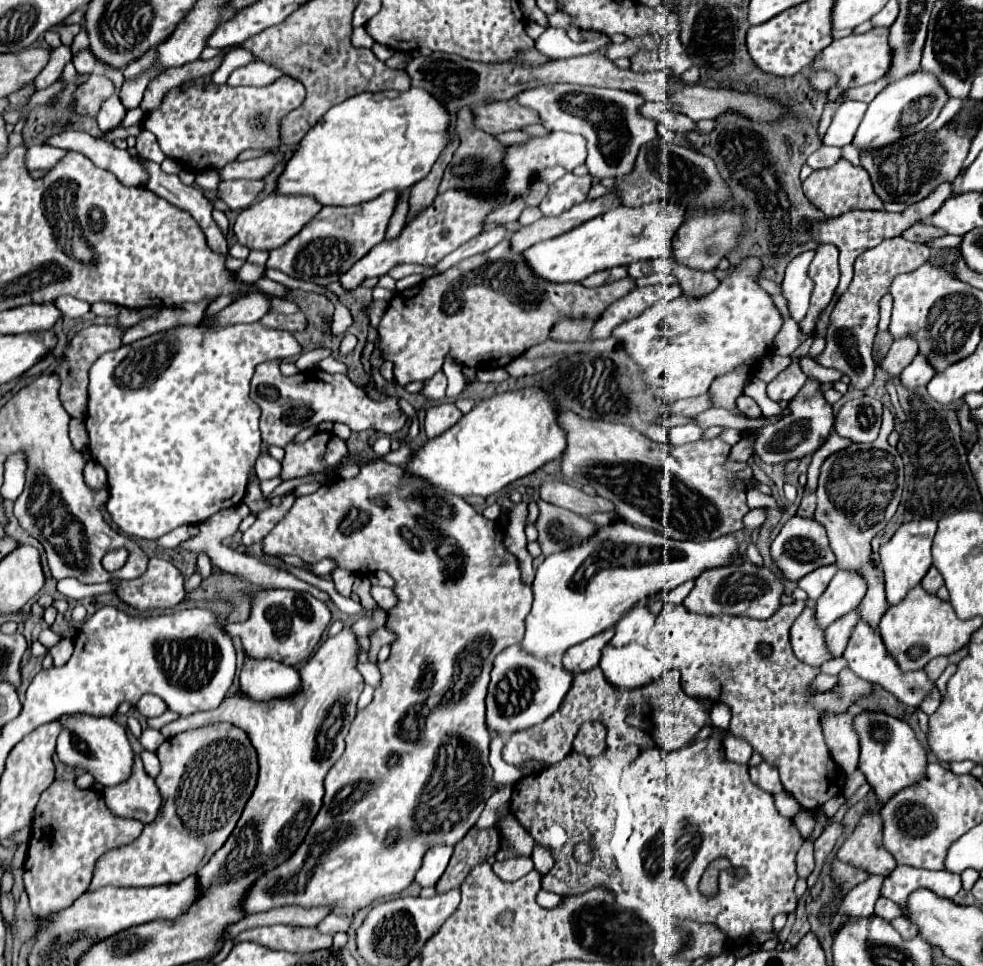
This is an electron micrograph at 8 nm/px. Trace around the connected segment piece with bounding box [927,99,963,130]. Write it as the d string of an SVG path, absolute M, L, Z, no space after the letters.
M950 99L941 111L941 114L939 115L937 120L935 120L935 122L933 122L933 124L931 124L931 126L929 126L927 130L933 130L933 128L943 127L962 108L962 106L963 101L959 99Z

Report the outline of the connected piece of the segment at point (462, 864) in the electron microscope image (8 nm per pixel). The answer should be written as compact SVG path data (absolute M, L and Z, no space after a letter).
M473 826L471 832L467 832L467 836L463 840L459 840L459 844L455 844L449 866L435 886L437 892L441 894L441 892L461 886L461 882L471 872L471 868L477 866L479 862L485 862L487 858L495 856L497 850L499 850L497 828L481 830L481 828Z

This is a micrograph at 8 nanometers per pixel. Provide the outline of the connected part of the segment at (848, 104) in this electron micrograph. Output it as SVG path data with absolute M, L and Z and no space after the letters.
M845 98L839 104L839 108L833 112L833 122L831 122L823 142L829 144L829 146L847 146L847 144L851 144L865 110L867 110L867 104Z

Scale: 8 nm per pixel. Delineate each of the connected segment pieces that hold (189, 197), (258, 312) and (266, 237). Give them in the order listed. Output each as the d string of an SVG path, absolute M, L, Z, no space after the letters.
M139 160L139 162L147 168L151 176L147 182L147 188L151 192L155 192L157 196L163 196L167 202L175 204L177 208L187 210L195 218L195 222L203 228L209 248L227 248L225 236L221 234L219 226L211 218L213 202L201 192L201 188L185 186L177 176L163 174L155 162L145 162L145 160Z
M251 292L251 296L243 296L243 300L235 300L225 310L221 310L213 322L217 326L229 324L251 324L261 320L271 310L271 300L267 300L267 292L259 296L259 292Z
M271 194L263 198L261 202L251 204L245 208L233 226L237 238L241 244L245 244L251 250L273 250L291 240L295 234L301 232L301 228L315 216L323 204L315 204L311 196L283 196L283 194Z

